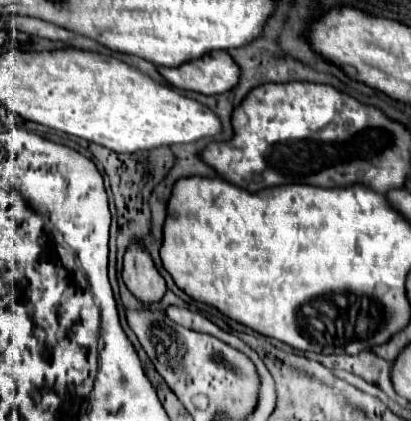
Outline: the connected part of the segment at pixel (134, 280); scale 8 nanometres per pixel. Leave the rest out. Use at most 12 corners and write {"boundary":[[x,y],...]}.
{"boundary":[[142,246],[128,248],[122,280],[142,304],[166,282]]}

